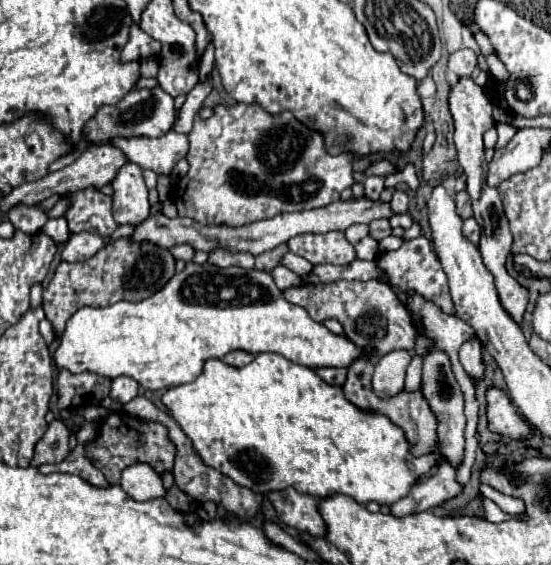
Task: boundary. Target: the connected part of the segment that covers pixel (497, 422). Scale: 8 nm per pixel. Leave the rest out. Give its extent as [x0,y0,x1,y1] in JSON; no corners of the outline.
[487,388,531,438]

